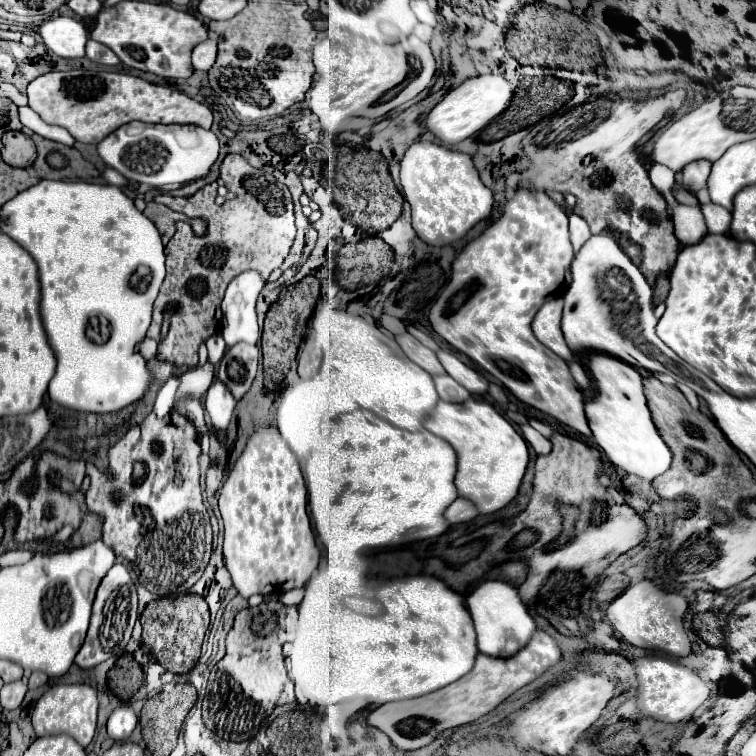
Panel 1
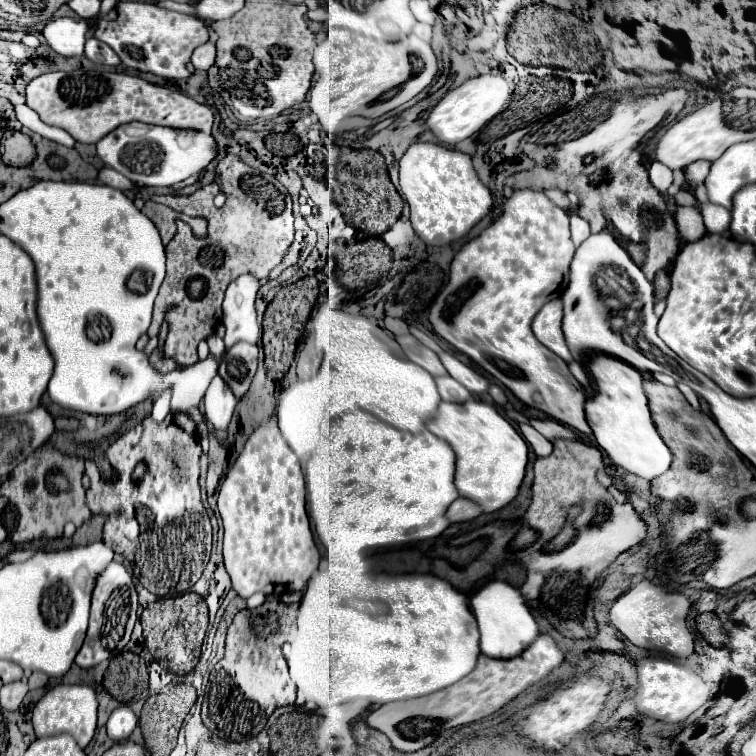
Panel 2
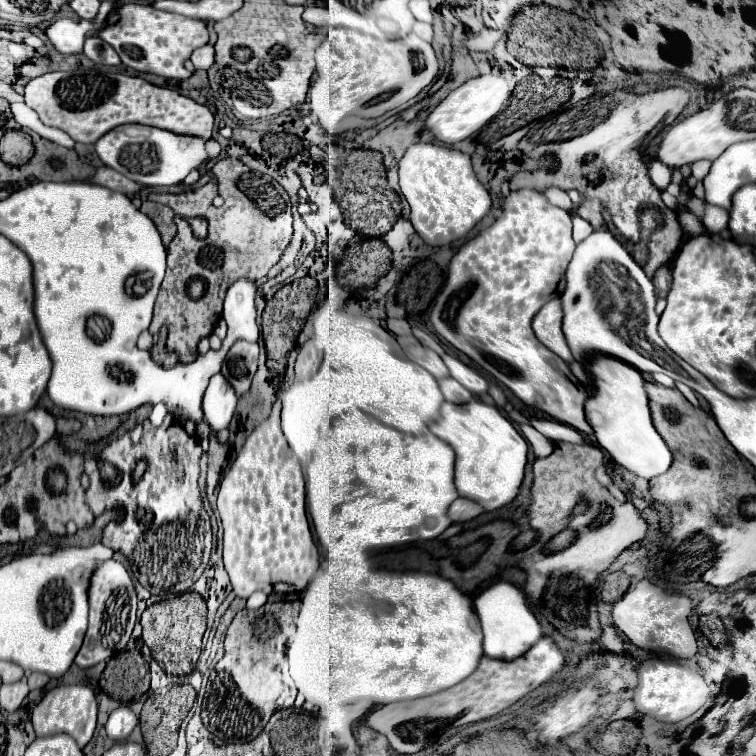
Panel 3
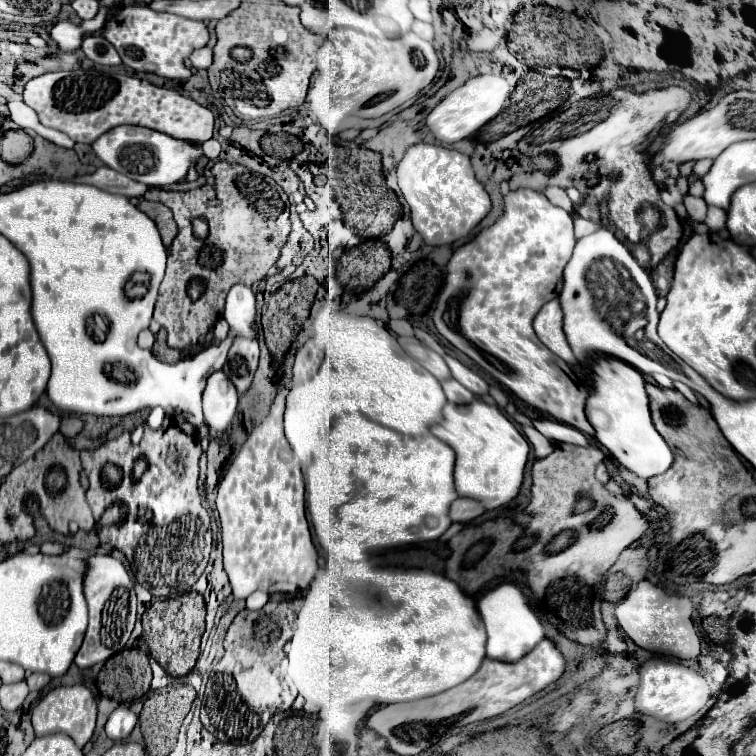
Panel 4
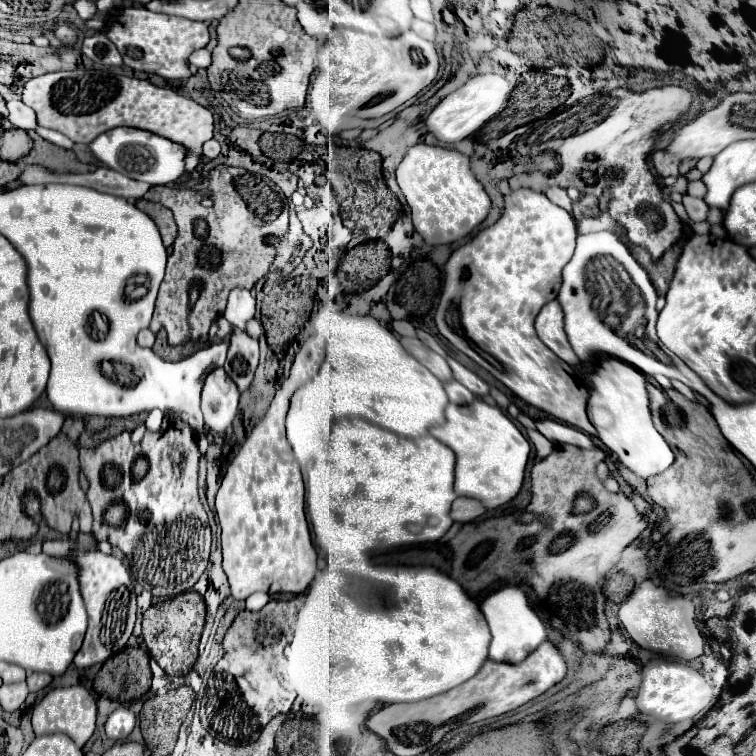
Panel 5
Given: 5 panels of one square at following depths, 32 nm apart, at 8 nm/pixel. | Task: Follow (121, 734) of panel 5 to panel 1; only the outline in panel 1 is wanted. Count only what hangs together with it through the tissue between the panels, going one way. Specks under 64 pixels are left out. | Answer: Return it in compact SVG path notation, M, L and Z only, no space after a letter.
M120 706L108 718L108 736L116 742L128 740L136 724L138 724L138 716L134 714L134 710L130 706Z

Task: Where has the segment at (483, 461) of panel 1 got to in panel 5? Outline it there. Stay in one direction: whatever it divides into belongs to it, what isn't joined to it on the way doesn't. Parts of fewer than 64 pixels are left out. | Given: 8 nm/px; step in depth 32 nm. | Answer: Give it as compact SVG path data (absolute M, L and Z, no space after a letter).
M474 400L470 406L448 404L444 414L446 422L432 426L430 434L452 448L456 454L456 494L476 498L488 510L510 502L522 488L530 454L528 440L500 408L488 406L482 400Z

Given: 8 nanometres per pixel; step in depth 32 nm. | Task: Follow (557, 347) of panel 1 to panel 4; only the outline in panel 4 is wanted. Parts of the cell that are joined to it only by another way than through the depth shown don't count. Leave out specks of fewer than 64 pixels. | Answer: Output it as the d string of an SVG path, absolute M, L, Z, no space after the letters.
M550 300L540 308L534 318L534 332L544 346L548 346L556 356L560 356L566 364L576 364L576 358L566 342L562 332L562 310L558 300Z

